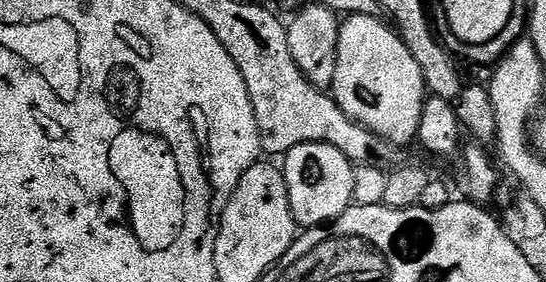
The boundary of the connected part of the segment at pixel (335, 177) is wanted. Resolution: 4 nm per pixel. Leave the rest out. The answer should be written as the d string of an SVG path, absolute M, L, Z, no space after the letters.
M308 142L291 148L283 158L287 196L298 227L321 228L334 222L344 210L354 205L355 167L352 162L326 142Z

